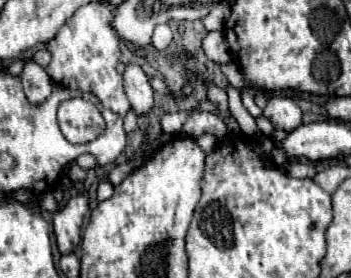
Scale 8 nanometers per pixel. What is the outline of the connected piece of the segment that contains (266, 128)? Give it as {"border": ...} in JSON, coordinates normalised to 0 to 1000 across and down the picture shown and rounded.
{"border":[[[744,417],[729,424],[726,435],[746,486],[755,489],[758,496],[772,500],[781,522],[789,525],[789,511],[795,507],[778,496],[778,475],[783,471],[783,460],[778,460],[766,432]]]}

